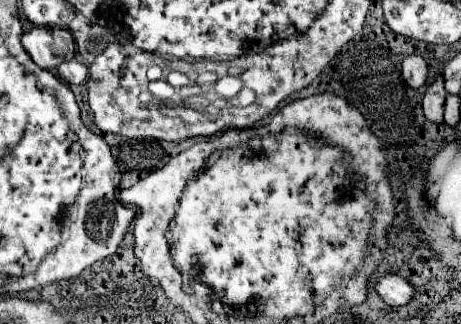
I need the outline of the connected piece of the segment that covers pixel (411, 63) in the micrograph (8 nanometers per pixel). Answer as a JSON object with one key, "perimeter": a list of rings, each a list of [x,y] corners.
{"perimeter":[[[409,55],[405,61],[403,61],[403,79],[407,81],[409,87],[413,89],[419,89],[427,83],[427,77],[429,77],[429,67],[425,63],[423,57],[419,55]]]}

